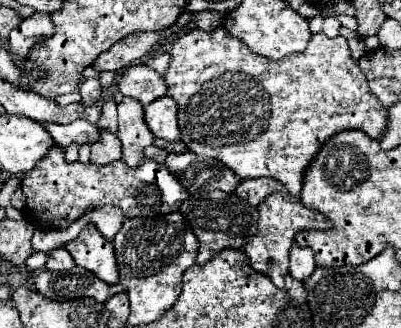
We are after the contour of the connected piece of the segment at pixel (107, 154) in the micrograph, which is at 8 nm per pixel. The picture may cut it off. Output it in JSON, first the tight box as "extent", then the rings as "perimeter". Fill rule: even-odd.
{"extent":[91,132,121,164],"perimeter":[[[101,132],[101,138],[91,146],[93,164],[109,164],[121,158],[121,142],[111,132]]]}

